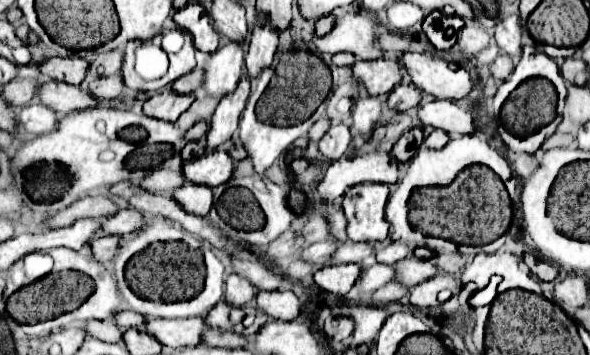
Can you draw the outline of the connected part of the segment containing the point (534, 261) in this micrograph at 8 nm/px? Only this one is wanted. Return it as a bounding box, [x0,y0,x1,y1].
[522,254,558,280]

